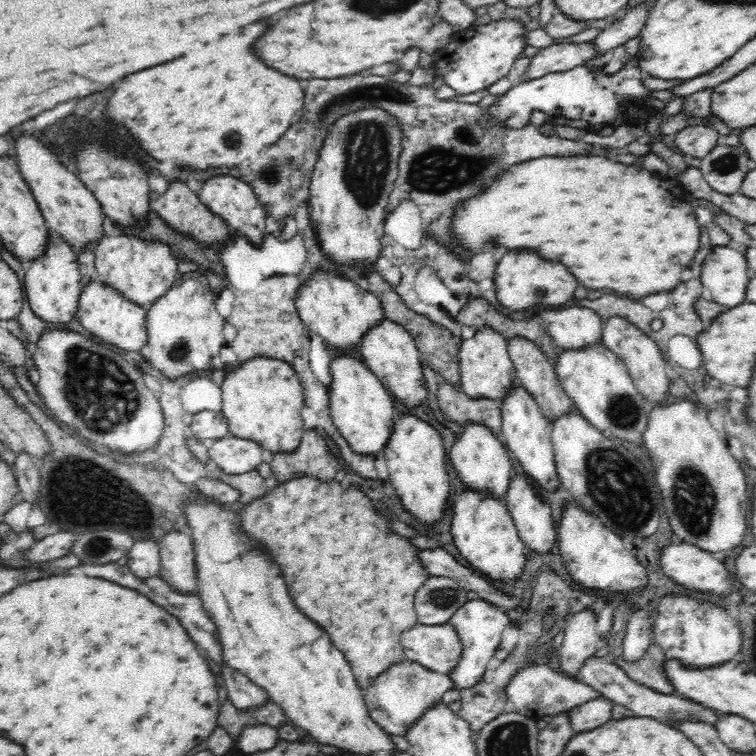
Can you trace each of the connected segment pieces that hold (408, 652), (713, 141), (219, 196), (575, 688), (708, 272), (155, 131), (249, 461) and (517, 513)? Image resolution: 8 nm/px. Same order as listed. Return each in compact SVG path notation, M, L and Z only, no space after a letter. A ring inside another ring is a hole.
M449 622L439 625L418 623L400 636L405 658L428 670L448 675L458 664L462 641Z
M694 124L678 131L673 141L688 159L704 158L718 144L718 132L708 124Z
M216 175L198 184L200 200L212 213L222 217L233 234L246 235L248 241L259 247L262 244L266 213L258 200L252 185L246 183L242 178L229 175Z
M534 664L520 669L506 685L505 693L509 708L536 721L548 715L554 718L558 713L566 713L581 704L602 697L589 684L556 672L550 664Z
M716 246L704 258L700 280L707 297L730 309L747 303L750 270L743 249Z
M268 22L250 24L240 32L242 36L234 36L226 44L224 40L208 44L200 52L192 52L172 62L126 76L110 98L106 120L128 128L130 134L140 140L140 146L160 162L168 160L176 166L190 166L194 170L226 166L239 169L242 176L250 174L248 164L258 158L262 148L268 148L280 140L290 126L291 116L304 106L305 92L300 80L268 68L254 52L254 42L268 28ZM228 44L230 50L222 50Z
M230 436L216 440L208 456L209 462L225 473L242 474L264 462L264 448L258 441Z
M516 474L509 480L504 503L512 515L520 539L528 545L529 550L546 553L555 548L557 541L552 509L544 500L540 500L536 486L522 474Z

